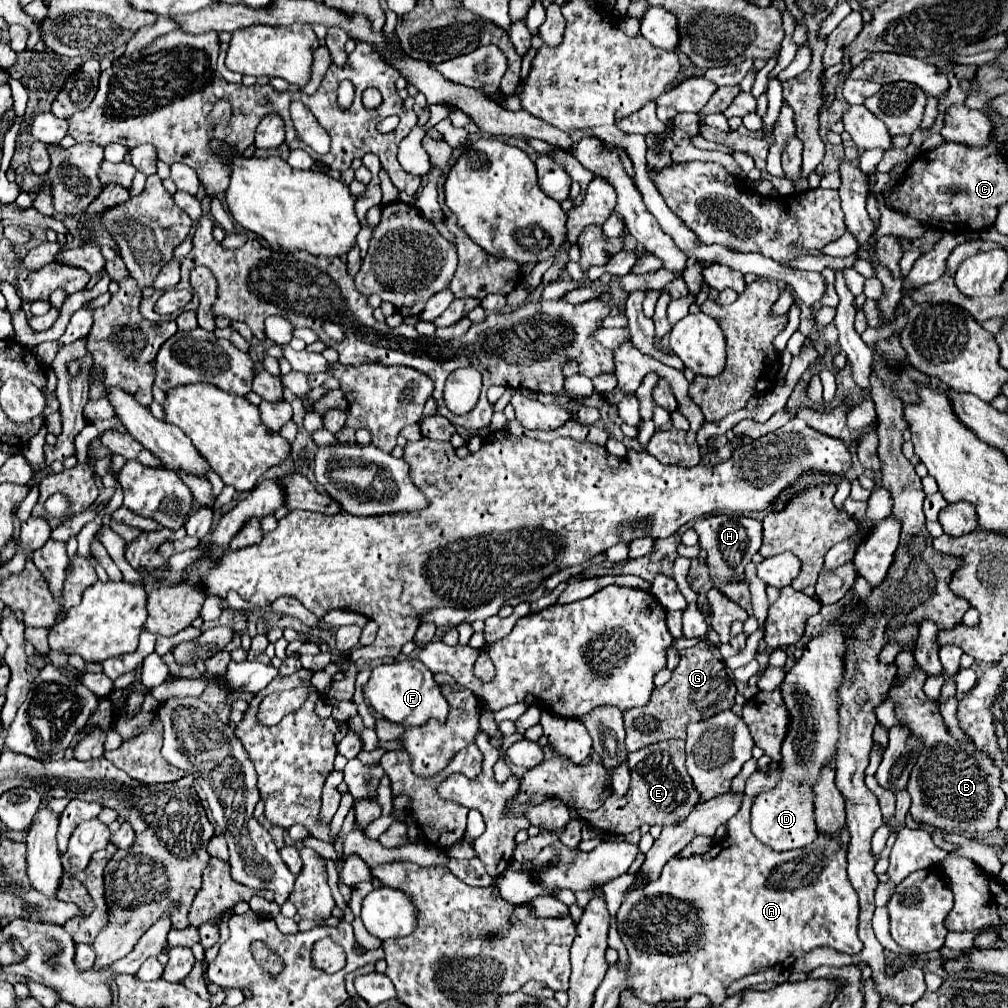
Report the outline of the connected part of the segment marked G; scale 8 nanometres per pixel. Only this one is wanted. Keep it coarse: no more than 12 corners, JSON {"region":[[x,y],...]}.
{"region":[[704,641],[670,681],[624,711],[626,749],[684,739],[734,705],[734,681]]}

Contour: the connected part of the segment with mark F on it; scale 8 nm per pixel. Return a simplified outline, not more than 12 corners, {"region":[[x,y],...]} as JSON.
{"region":[[418,659],[374,667],[362,693],[402,727],[446,721],[448,703]]}

